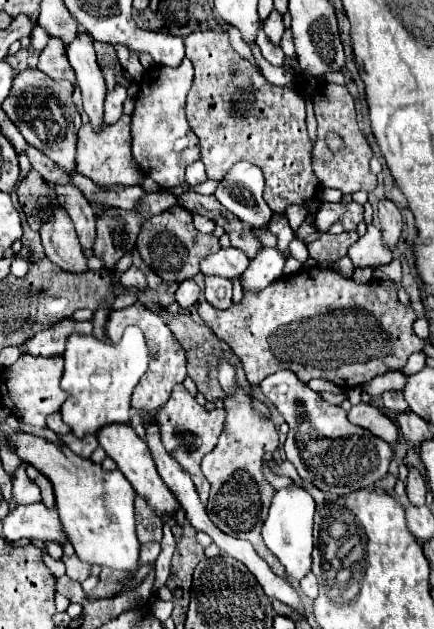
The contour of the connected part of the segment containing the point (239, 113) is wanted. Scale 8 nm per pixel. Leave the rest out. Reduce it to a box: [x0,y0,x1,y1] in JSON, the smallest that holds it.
[186,29,320,215]

